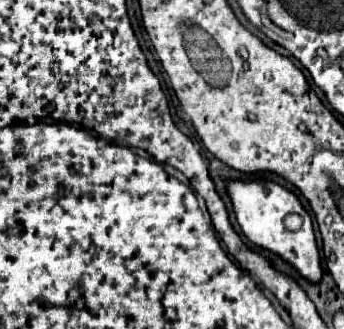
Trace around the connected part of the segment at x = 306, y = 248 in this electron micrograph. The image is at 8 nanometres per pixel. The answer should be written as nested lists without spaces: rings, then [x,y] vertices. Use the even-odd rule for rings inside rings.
[[[250,175],[248,179],[230,179],[226,181],[226,191],[228,197],[234,205],[234,213],[238,219],[238,225],[242,229],[242,233],[256,245],[280,255],[284,261],[292,263],[300,275],[304,275],[306,279],[318,283],[322,277],[322,269],[320,269],[320,255],[318,255],[318,247],[316,247],[316,237],[314,237],[314,229],[312,229],[312,221],[310,215],[304,211],[300,199],[286,187],[274,183],[272,179],[260,177],[260,175]],[[288,213],[298,213],[302,215],[304,223],[300,227],[300,231],[290,233],[284,229],[284,217]]]

